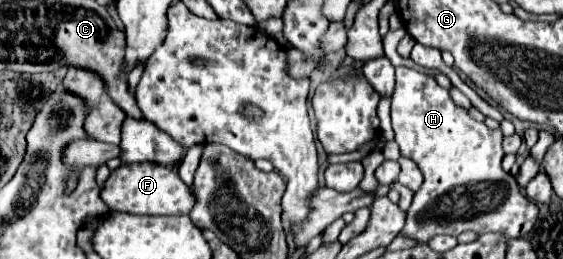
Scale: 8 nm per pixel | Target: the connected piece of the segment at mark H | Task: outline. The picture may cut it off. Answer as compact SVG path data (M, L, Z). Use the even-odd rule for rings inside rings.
M397 68L397 84L391 100L391 122L393 122L395 142L401 148L401 156L411 158L419 166L425 178L425 182L413 196L413 202L407 210L407 222L401 234L417 242L429 242L437 234L459 236L465 230L473 230L477 234L501 232L507 238L525 238L531 232L531 228L537 222L539 208L535 202L527 200L521 194L515 176L507 174L501 168L501 158L503 158L501 130L491 130L485 124L475 122L465 108L453 102L449 92L441 88L435 82L435 78L419 74L409 68Z

